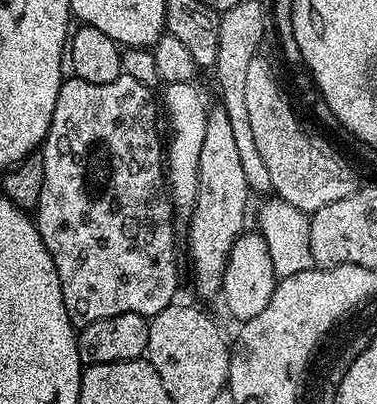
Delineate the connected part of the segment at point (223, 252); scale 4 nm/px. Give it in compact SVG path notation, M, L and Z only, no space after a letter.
M220 108L211 109L208 113L208 128L204 128L204 144L200 148L196 204L188 215L194 290L200 297L217 299L221 295L224 268L232 252L232 244L236 244L236 240L247 229L246 205L250 201L250 185L244 176L240 151L232 133L232 120L228 120L228 112Z

